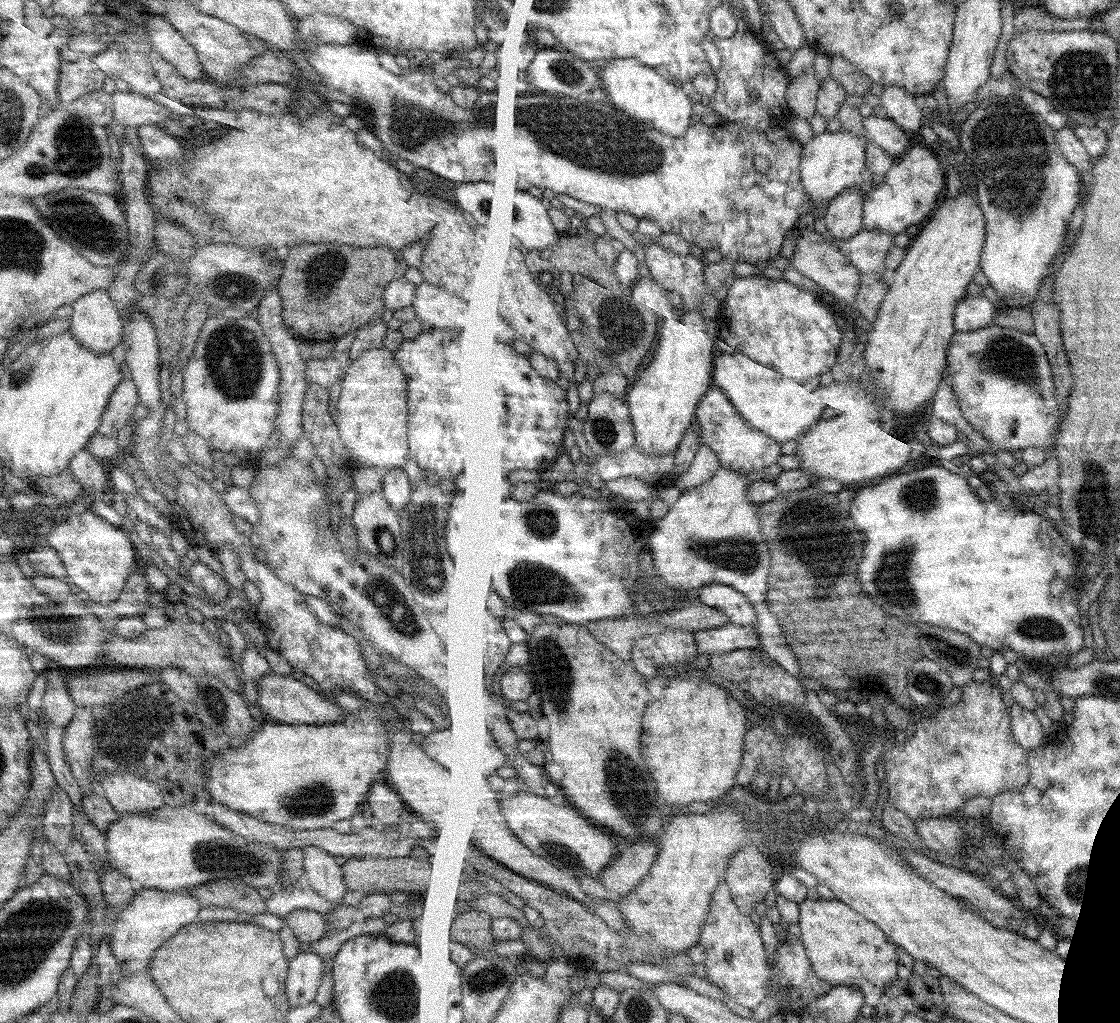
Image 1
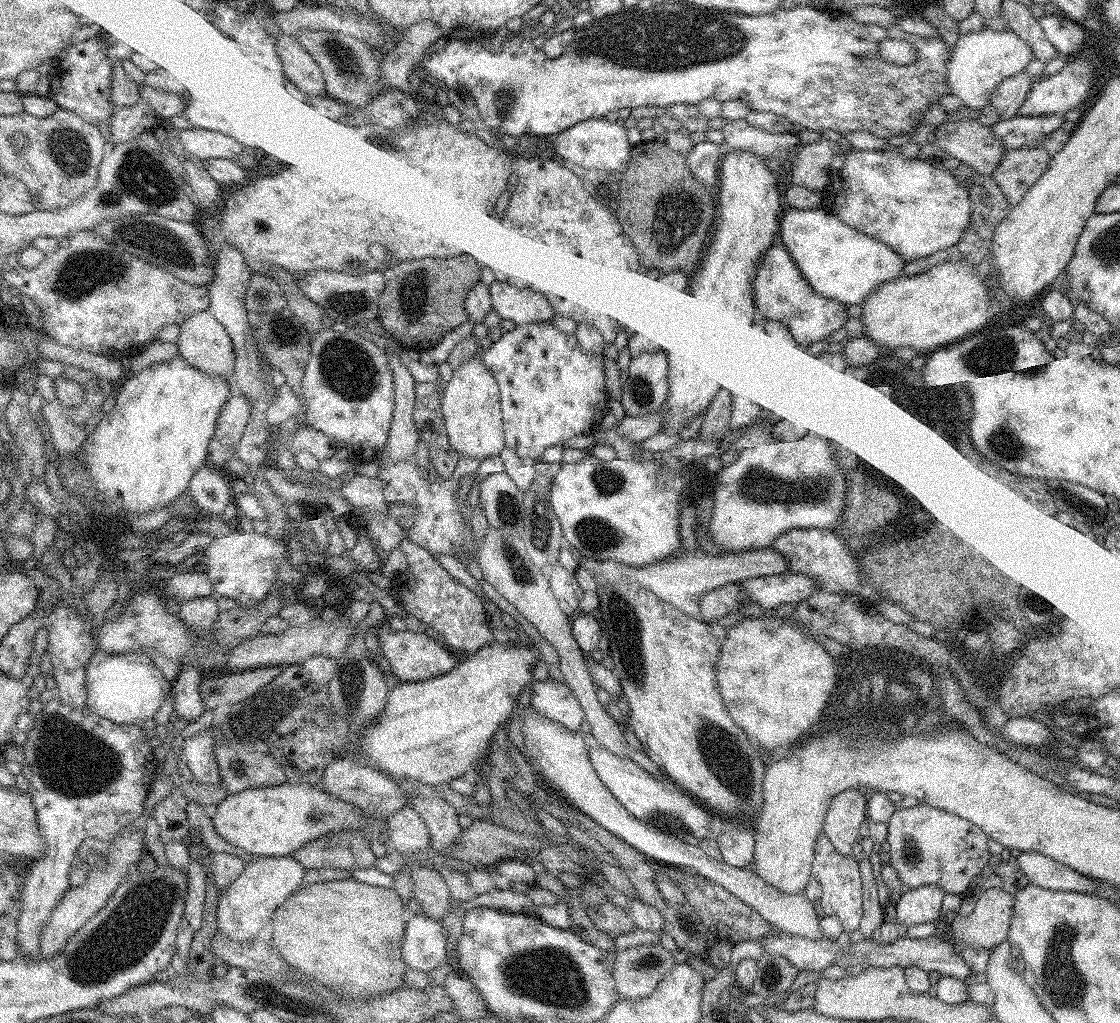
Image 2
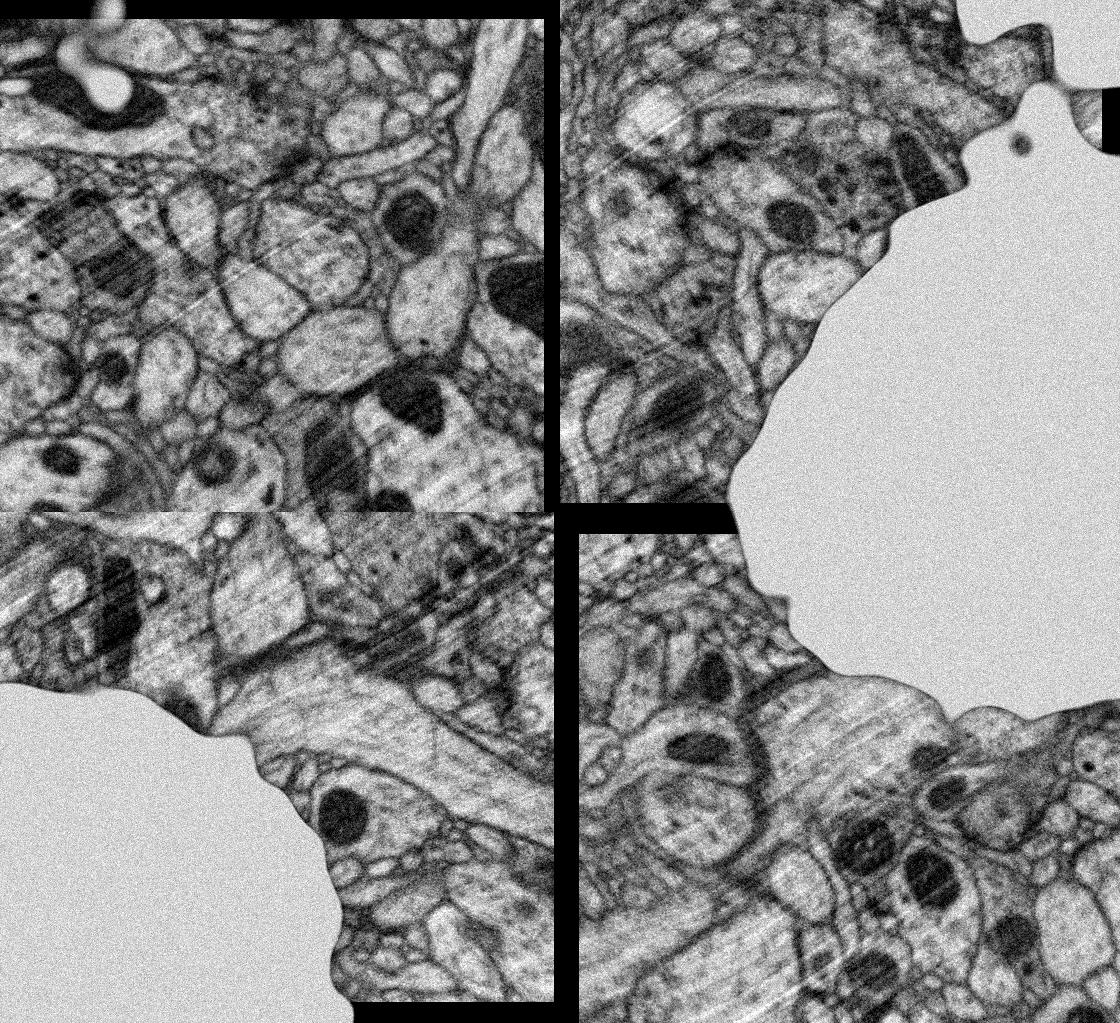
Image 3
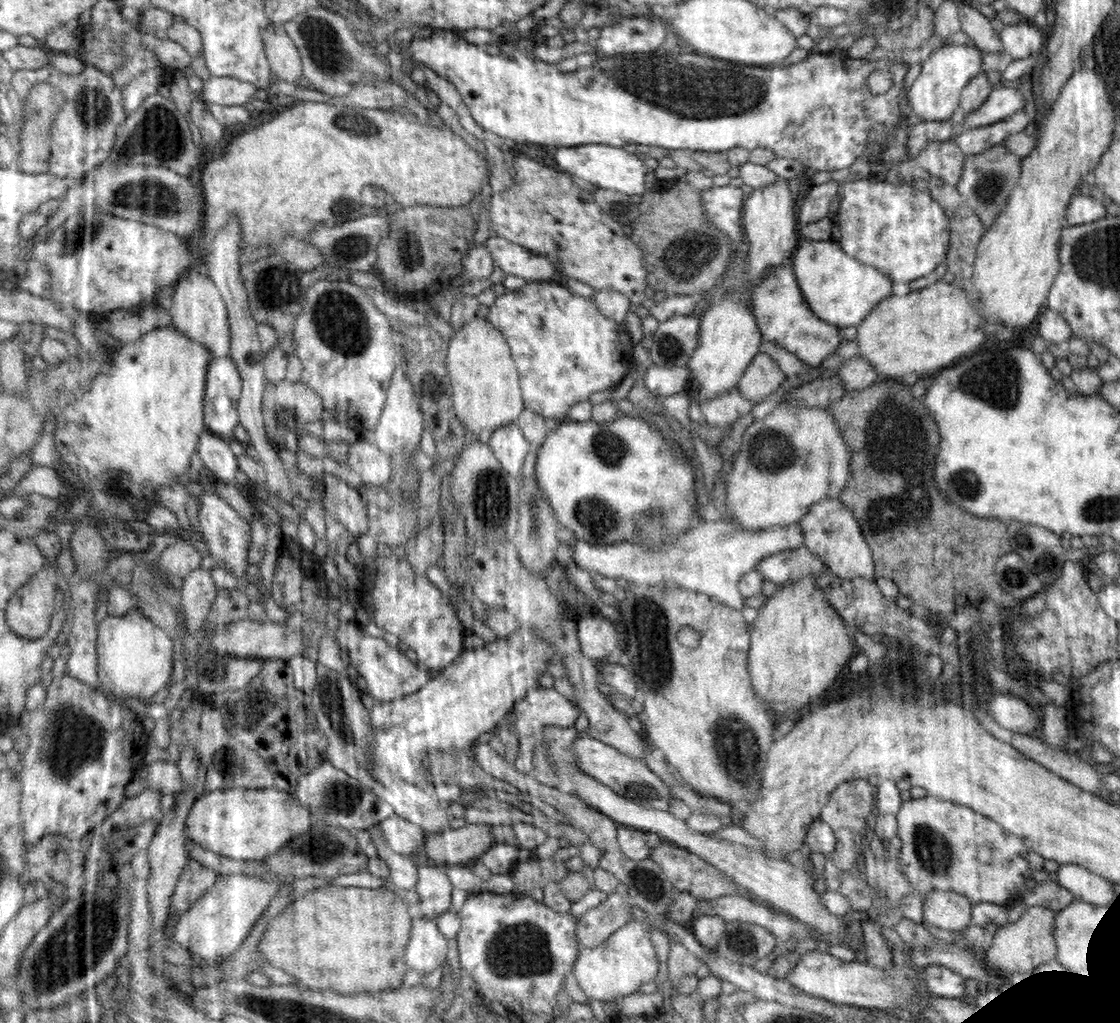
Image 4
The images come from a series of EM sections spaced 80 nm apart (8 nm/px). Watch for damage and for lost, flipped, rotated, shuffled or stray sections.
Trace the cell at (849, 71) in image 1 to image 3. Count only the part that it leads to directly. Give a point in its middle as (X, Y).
(370, 27)

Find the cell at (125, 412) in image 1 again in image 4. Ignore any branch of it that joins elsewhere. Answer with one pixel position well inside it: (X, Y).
(224, 383)

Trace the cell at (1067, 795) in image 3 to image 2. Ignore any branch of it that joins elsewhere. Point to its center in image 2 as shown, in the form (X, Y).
(523, 307)

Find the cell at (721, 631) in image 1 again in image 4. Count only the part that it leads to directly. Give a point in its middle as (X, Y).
(789, 566)

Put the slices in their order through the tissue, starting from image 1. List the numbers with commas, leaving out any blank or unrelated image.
1, 2, 4, 3

